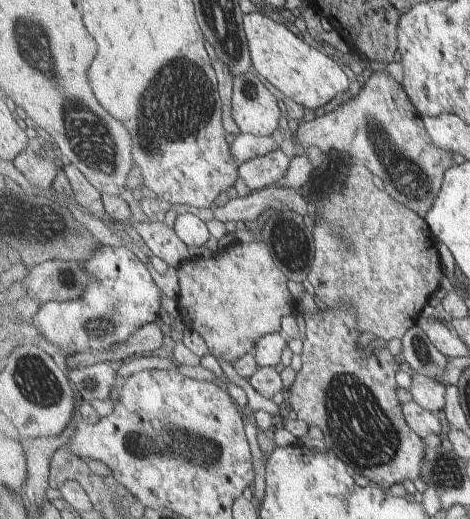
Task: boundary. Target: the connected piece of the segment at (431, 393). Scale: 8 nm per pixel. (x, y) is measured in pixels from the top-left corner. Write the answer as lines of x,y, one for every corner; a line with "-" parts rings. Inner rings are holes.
415,374
411,378
408,391
412,394
413,401
431,410
435,415
446,406
446,385
432,377

